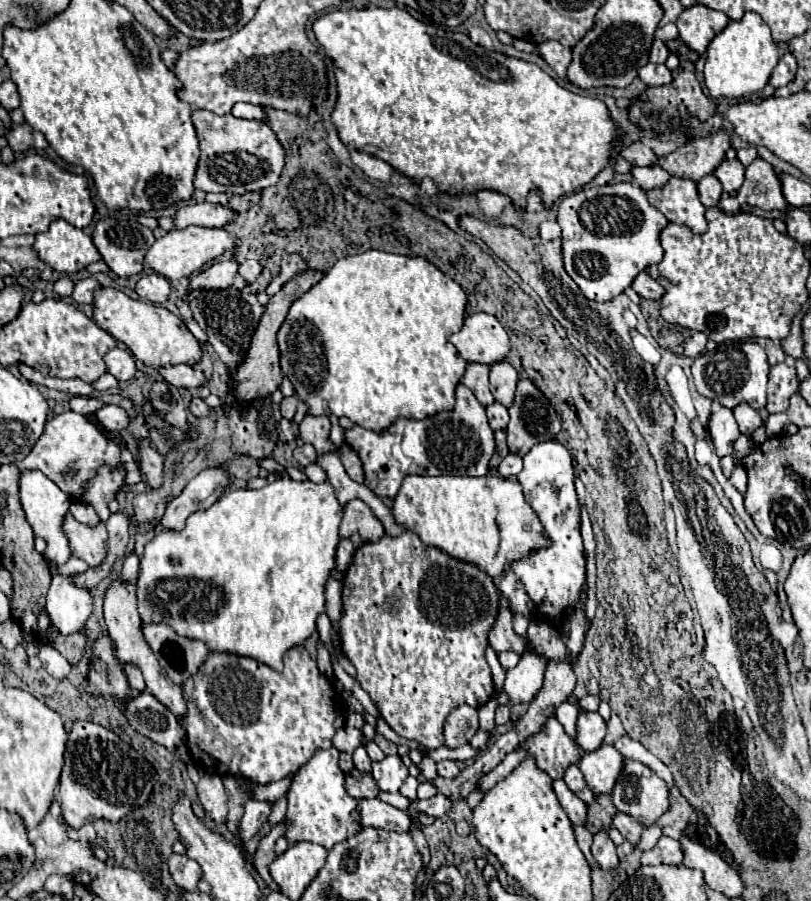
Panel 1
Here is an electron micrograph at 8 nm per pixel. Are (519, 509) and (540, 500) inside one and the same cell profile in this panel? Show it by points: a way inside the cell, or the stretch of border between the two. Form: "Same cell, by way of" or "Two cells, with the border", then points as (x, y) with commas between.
Two cells, with the border (549, 540), (544, 533), (544, 527), (542, 527), (538, 516), (534, 513), (532, 506), (526, 501), (522, 486), (518, 483), (517, 478)

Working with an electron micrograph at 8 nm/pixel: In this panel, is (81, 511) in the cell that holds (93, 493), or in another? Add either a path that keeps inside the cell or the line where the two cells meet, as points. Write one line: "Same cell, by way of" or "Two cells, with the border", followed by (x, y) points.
Two cells, with the border (78, 499), (81, 500), (81, 502), (91, 505), (96, 510), (96, 513), (100, 516), (101, 522)

